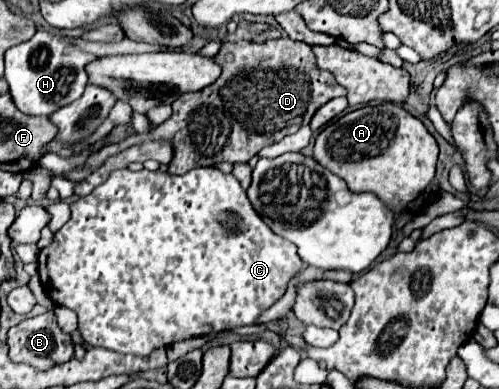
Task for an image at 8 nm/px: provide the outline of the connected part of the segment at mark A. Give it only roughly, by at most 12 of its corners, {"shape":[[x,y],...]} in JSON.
{"shape":[[402,106],[328,122],[312,158],[400,212],[438,144]]}

